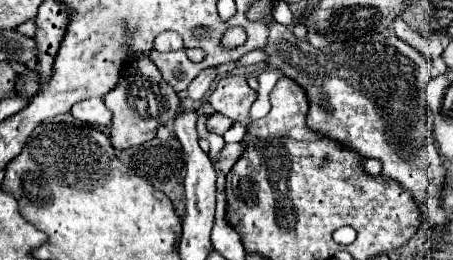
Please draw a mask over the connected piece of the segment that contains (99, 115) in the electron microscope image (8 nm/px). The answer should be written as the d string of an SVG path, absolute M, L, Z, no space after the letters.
M91 97L91 99L85 99L85 101L79 101L73 105L71 109L73 117L83 121L83 123L89 123L89 125L111 125L111 119L113 119L113 113L105 107L103 99L101 97Z

